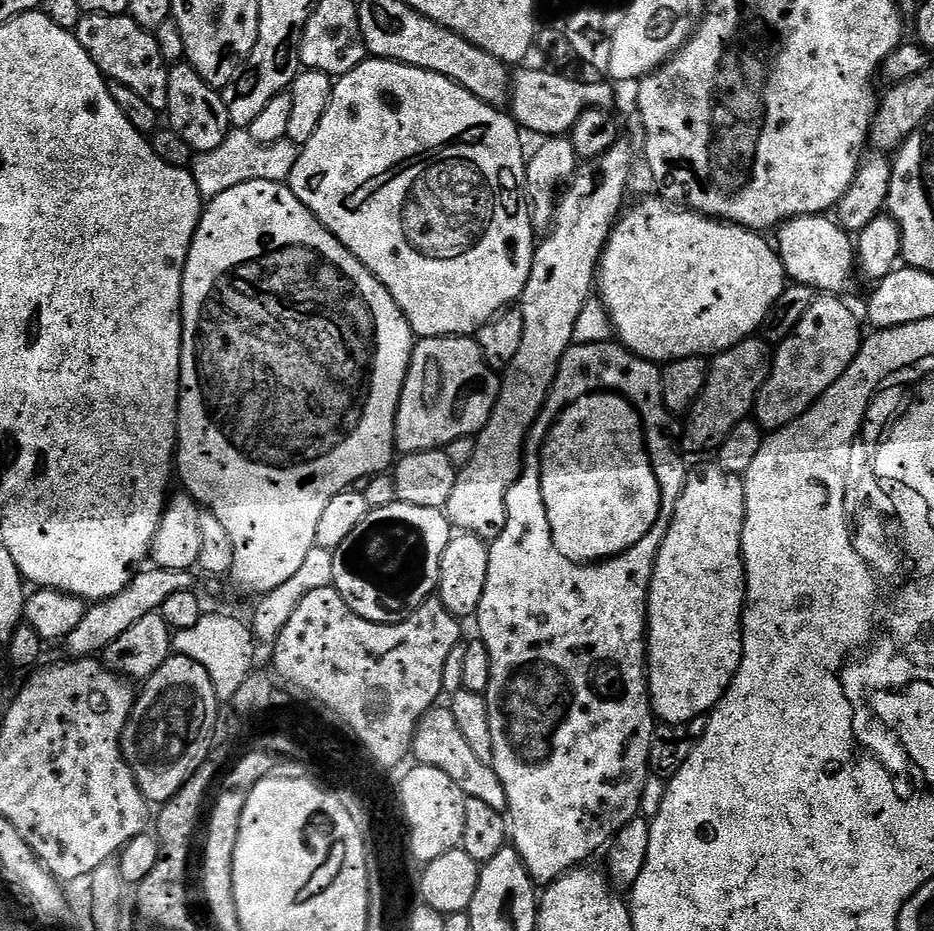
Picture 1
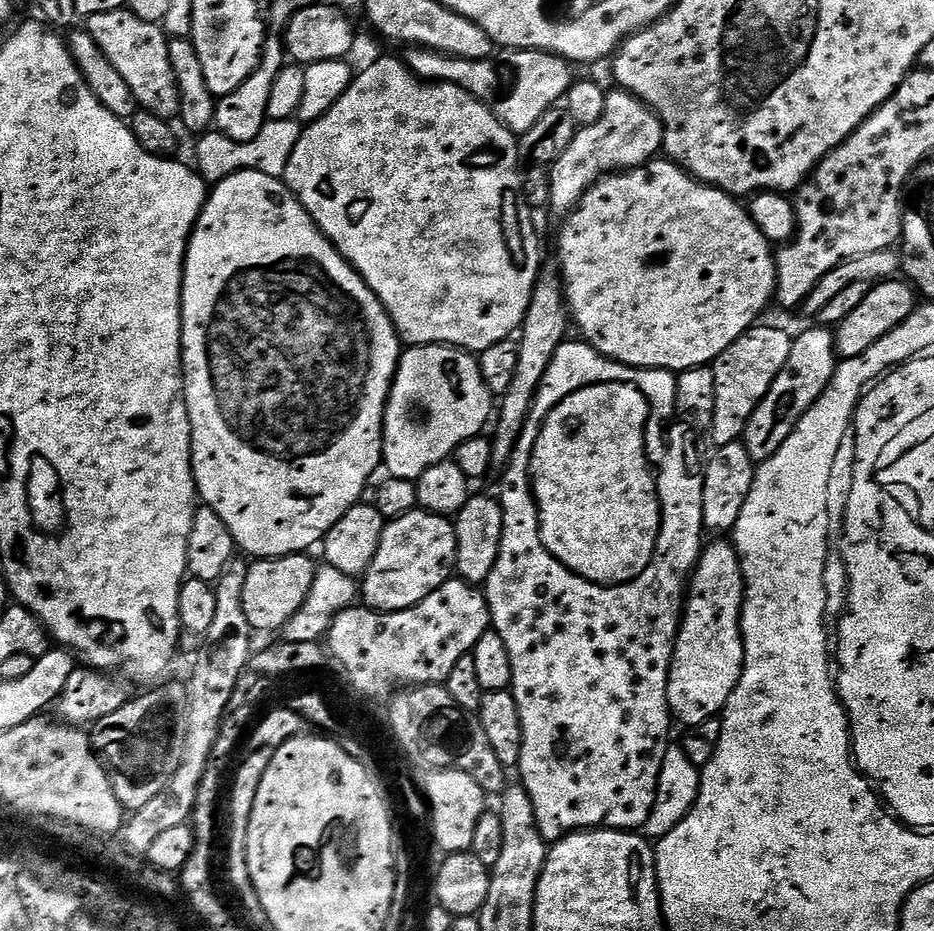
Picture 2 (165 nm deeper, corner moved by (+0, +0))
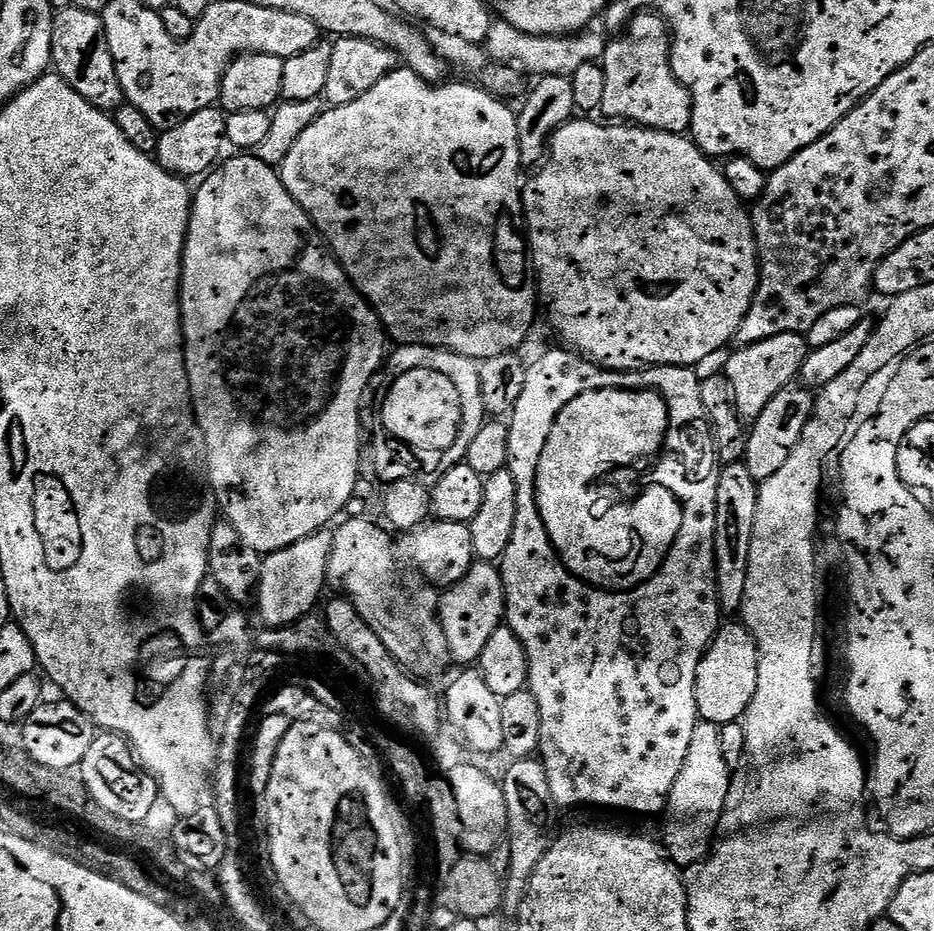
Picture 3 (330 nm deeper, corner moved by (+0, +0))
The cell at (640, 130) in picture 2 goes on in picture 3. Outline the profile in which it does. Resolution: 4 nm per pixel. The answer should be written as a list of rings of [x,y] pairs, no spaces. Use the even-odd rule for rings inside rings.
[[[641,10],[627,21],[620,36],[609,39],[604,52],[602,67],[606,74],[606,90],[602,93],[602,106],[599,111],[608,118],[619,118],[645,128],[658,128],[667,132],[687,133],[692,127],[692,91],[679,80],[670,66],[672,57],[672,37],[668,24],[659,12]]]

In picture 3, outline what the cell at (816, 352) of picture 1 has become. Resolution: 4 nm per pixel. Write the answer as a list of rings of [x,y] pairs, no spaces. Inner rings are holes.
[[[800,386],[786,387],[774,394],[774,398],[770,398],[766,410],[762,410],[762,414],[758,414],[758,418],[751,421],[749,428],[752,429],[746,432],[744,441],[742,463],[752,480],[762,482],[778,474],[786,458],[790,458],[790,450],[794,450],[794,446],[800,441],[800,435],[808,425],[813,407],[813,397]]]

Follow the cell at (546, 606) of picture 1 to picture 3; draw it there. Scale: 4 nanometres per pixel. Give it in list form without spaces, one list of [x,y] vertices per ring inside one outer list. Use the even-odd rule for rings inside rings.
[[[571,350],[564,352],[548,352],[545,356],[537,358],[533,364],[526,367],[526,383],[522,385],[522,394],[518,398],[518,406],[514,406],[508,425],[508,476],[512,480],[512,491],[516,498],[516,509],[514,510],[514,530],[510,534],[510,542],[506,542],[506,550],[500,555],[498,567],[500,578],[504,587],[504,620],[506,626],[516,636],[518,642],[524,648],[524,653],[528,659],[528,681],[527,691],[531,692],[536,709],[540,715],[540,744],[538,747],[538,759],[541,768],[544,769],[544,781],[548,783],[548,795],[551,803],[557,804],[560,808],[613,808],[616,812],[633,812],[636,816],[656,816],[659,817],[665,811],[665,802],[671,790],[671,786],[678,774],[684,757],[688,753],[691,732],[698,723],[698,717],[690,707],[690,696],[686,691],[686,685],[696,675],[698,662],[704,656],[704,651],[709,644],[716,639],[721,631],[720,619],[722,613],[720,602],[716,599],[716,581],[714,579],[714,564],[710,559],[706,549],[712,543],[712,515],[716,509],[716,486],[718,467],[718,453],[714,432],[708,429],[708,424],[704,421],[706,409],[700,397],[701,381],[696,380],[695,371],[692,368],[649,368],[641,370],[631,377],[630,384],[636,390],[655,390],[663,396],[668,407],[668,434],[664,438],[663,456],[664,464],[668,469],[663,476],[663,484],[666,490],[674,494],[674,498],[680,503],[682,510],[681,526],[678,536],[674,538],[672,548],[666,554],[662,566],[656,571],[645,584],[640,584],[631,590],[601,590],[591,587],[583,580],[577,580],[560,563],[557,554],[551,548],[548,535],[544,530],[544,523],[540,518],[540,511],[536,506],[536,474],[538,472],[538,462],[542,458],[542,450],[546,448],[546,438],[550,436],[550,430],[558,418],[558,414],[574,398],[578,398],[587,392],[593,392],[596,388],[611,388],[614,380],[611,375],[605,374],[597,368],[591,360],[586,360],[582,356],[576,355]]]

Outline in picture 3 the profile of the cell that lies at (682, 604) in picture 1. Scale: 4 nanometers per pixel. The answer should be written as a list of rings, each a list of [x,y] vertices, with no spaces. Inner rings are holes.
[[[717,635],[698,662],[696,675],[690,681],[690,700],[694,711],[705,724],[735,725],[743,715],[756,680],[756,646],[751,642],[727,640]]]

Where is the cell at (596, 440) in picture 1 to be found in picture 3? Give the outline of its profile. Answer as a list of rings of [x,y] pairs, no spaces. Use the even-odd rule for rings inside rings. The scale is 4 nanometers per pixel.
[[[631,387],[596,388],[570,402],[558,414],[546,448],[538,462],[536,474],[536,506],[544,523],[551,548],[560,563],[577,580],[601,590],[631,590],[645,584],[660,569],[666,554],[678,536],[681,520],[672,520],[672,508],[664,508],[664,496],[644,496],[632,512],[608,512],[604,520],[592,520],[584,508],[580,508],[580,496],[584,496],[584,484],[596,476],[597,470],[610,470],[610,466],[627,468],[639,465],[639,460],[661,451],[668,434],[668,407],[663,396],[655,390],[633,390]]]

